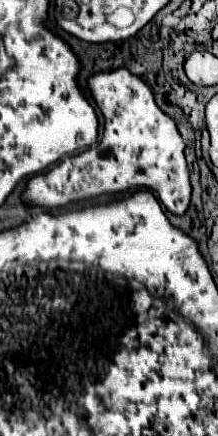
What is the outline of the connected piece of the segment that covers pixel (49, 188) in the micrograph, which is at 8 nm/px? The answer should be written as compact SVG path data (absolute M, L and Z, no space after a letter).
M129 70L99 72L89 78L91 94L103 112L103 140L77 156L69 156L43 176L29 180L23 202L33 206L59 208L69 202L83 202L101 194L147 188L161 198L173 214L185 214L191 198L185 144L175 122L159 110L151 90Z

